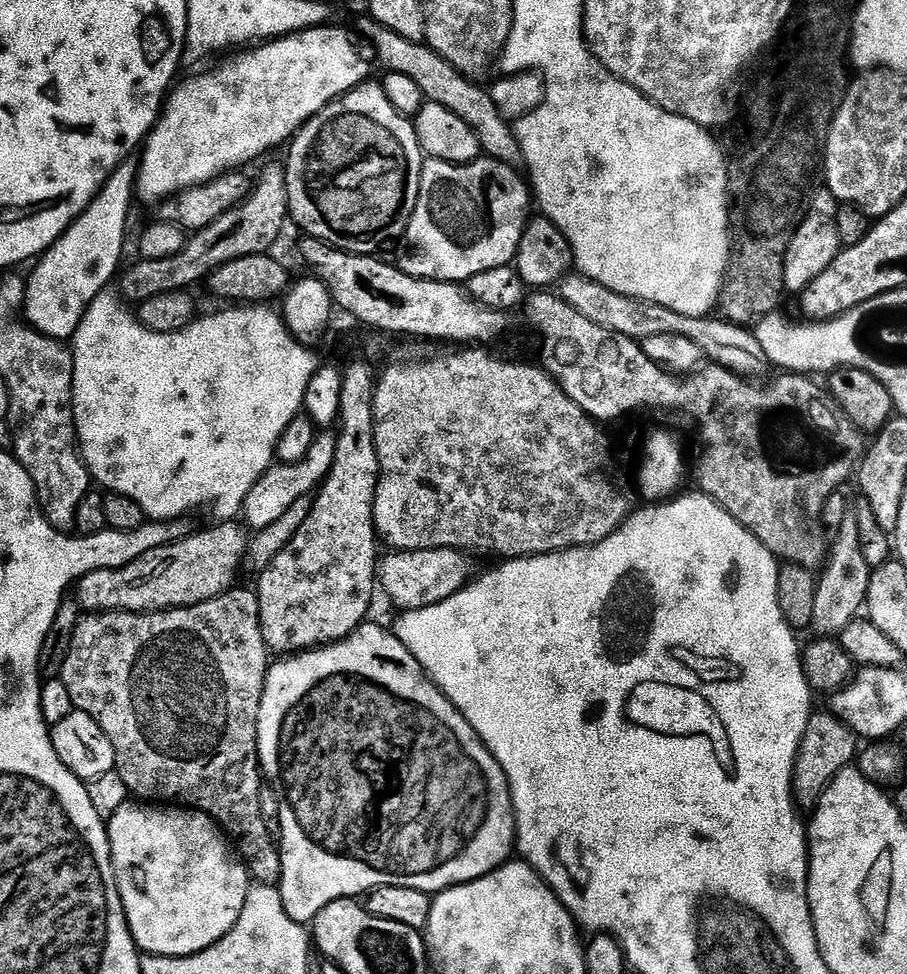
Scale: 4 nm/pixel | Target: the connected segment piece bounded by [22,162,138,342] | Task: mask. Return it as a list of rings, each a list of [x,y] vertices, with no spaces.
[[[135,163],[121,164],[92,199],[88,209],[39,257],[32,277],[27,277],[22,316],[43,336],[61,342],[71,341],[90,302],[111,285],[108,283],[112,275],[113,280],[117,275],[120,259],[124,256],[124,231],[128,228],[128,211],[134,201],[137,171]]]

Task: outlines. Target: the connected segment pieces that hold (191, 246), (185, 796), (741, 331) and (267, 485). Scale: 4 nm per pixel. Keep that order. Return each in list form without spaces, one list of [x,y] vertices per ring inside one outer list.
[[[283,171],[268,172],[264,176],[261,184],[257,183],[253,187],[249,197],[244,203],[239,204],[237,208],[232,208],[226,214],[222,214],[218,218],[218,222],[210,222],[210,226],[206,226],[200,232],[191,233],[185,239],[184,248],[178,250],[178,254],[174,254],[174,258],[154,258],[153,260],[137,259],[136,264],[132,264],[128,269],[123,269],[122,275],[119,277],[120,288],[118,292],[125,301],[139,302],[149,300],[163,292],[183,292],[191,289],[191,284],[207,281],[212,273],[218,271],[222,266],[226,266],[226,262],[234,262],[238,258],[250,258],[254,254],[268,254],[273,251],[272,247],[276,244],[276,239],[284,232],[284,223],[289,223],[290,213],[288,210],[288,191],[286,190],[286,182],[284,181]]]
[[[241,586],[233,587],[220,596],[210,598],[201,604],[185,608],[170,608],[162,612],[98,612],[88,614],[81,619],[74,630],[74,638],[70,642],[70,650],[64,659],[59,679],[70,693],[70,702],[77,712],[90,714],[94,722],[110,738],[116,755],[115,771],[119,772],[122,782],[127,786],[133,797],[144,802],[163,802],[168,806],[196,808],[205,812],[211,820],[216,821],[224,829],[229,841],[234,845],[245,866],[248,875],[258,884],[279,885],[282,874],[282,858],[278,840],[266,828],[259,813],[259,796],[262,787],[260,767],[260,751],[258,750],[258,714],[264,693],[264,683],[270,667],[270,650],[264,641],[260,629],[260,598],[255,591],[247,592]]]
[[[579,274],[565,276],[558,285],[558,295],[570,306],[574,306],[574,310],[590,318],[590,322],[606,326],[608,330],[614,330],[618,334],[626,334],[631,340],[645,340],[653,334],[682,334],[682,338],[690,338],[690,342],[697,344],[711,363],[721,364],[738,376],[756,378],[752,376],[760,376],[764,371],[769,371],[765,341],[759,340],[747,327],[732,324],[726,319],[712,320],[711,315],[690,318],[686,314],[674,314],[674,310],[666,310],[666,306],[618,294]]]
[[[320,434],[317,435],[316,441],[310,446],[306,456],[298,462],[293,464],[273,463],[272,467],[265,472],[264,477],[250,490],[250,494],[246,494],[242,516],[247,527],[259,530],[270,526],[270,522],[278,522],[278,518],[282,518],[282,514],[286,514],[286,510],[290,510],[290,506],[294,506],[294,502],[298,502],[298,498],[315,493],[331,470],[335,453],[336,436]]]

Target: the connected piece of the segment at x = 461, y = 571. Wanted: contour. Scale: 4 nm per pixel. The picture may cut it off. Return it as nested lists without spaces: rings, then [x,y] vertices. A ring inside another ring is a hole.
[[[461,549],[398,550],[387,554],[378,566],[378,584],[381,591],[385,591],[402,612],[424,609],[426,606],[445,601],[460,592],[473,575],[472,564],[467,557],[469,555]]]

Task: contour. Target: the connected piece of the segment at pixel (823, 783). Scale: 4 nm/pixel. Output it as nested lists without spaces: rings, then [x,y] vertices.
[[[813,711],[812,717],[806,722],[806,734],[802,734],[800,749],[794,762],[792,775],[792,798],[797,809],[815,809],[817,802],[828,788],[828,783],[849,767],[857,759],[858,737],[852,729],[847,728],[831,711]]]

